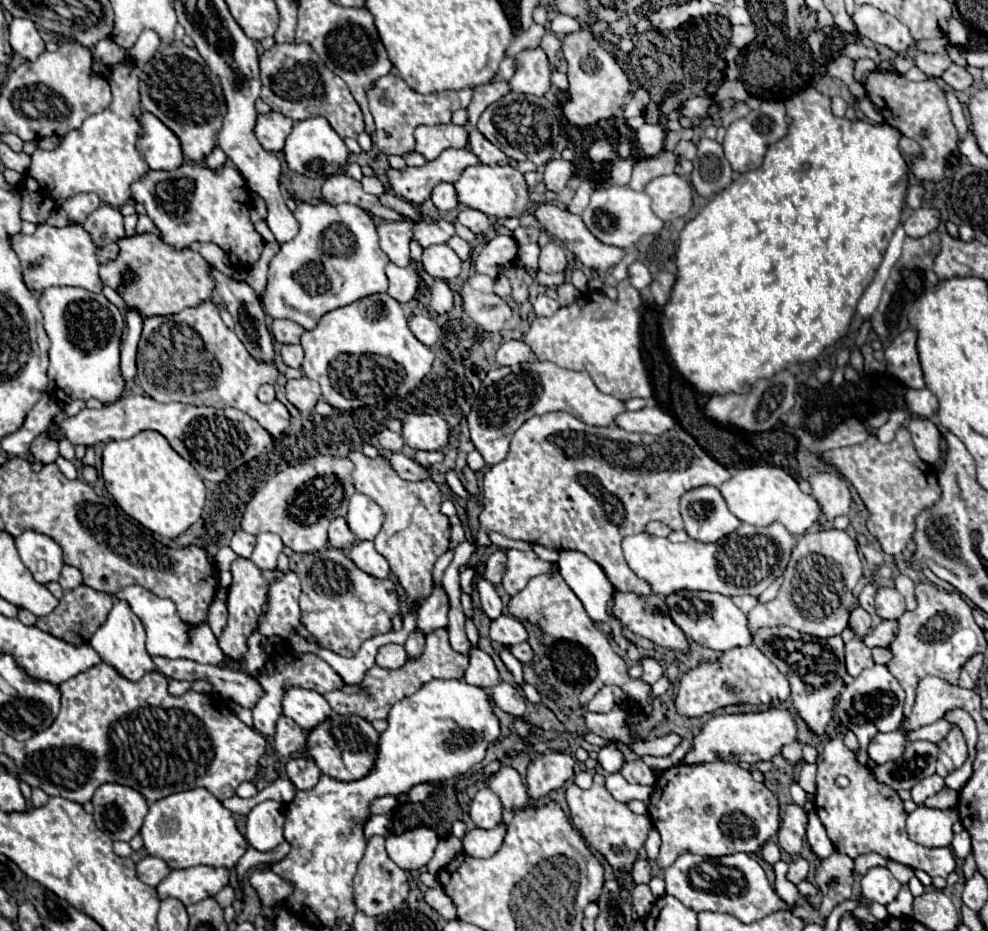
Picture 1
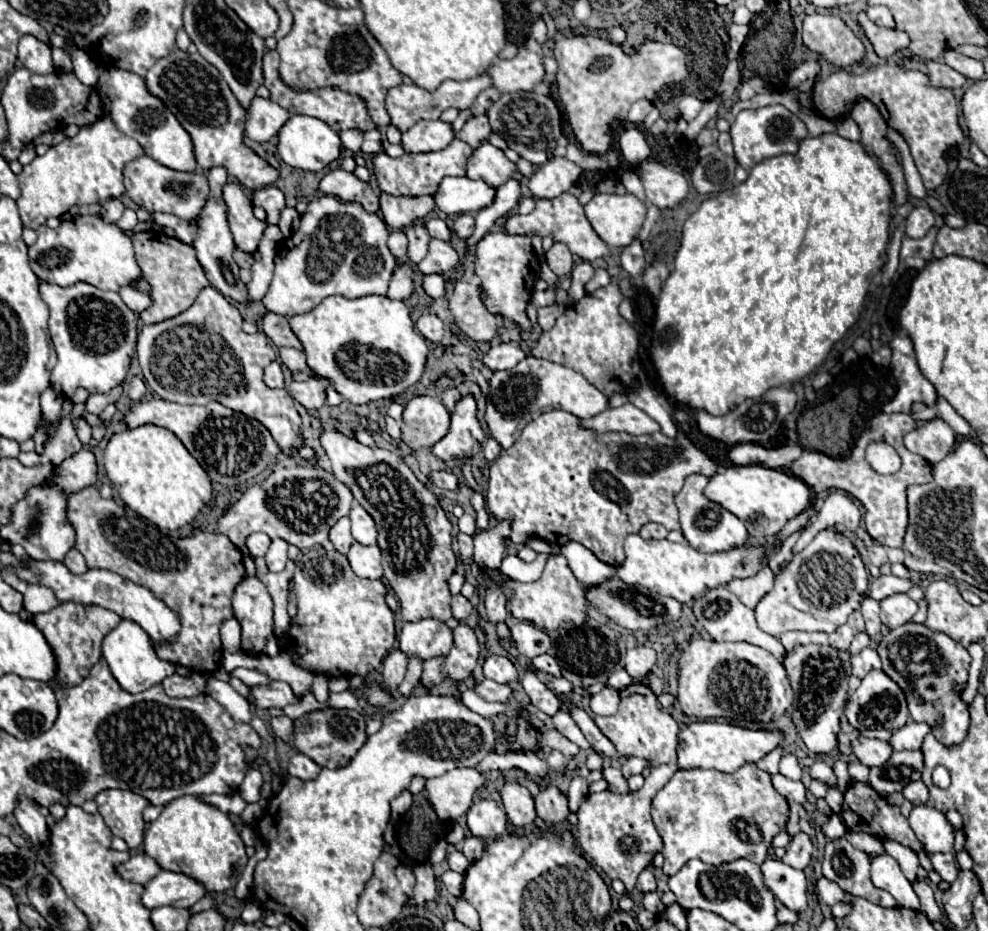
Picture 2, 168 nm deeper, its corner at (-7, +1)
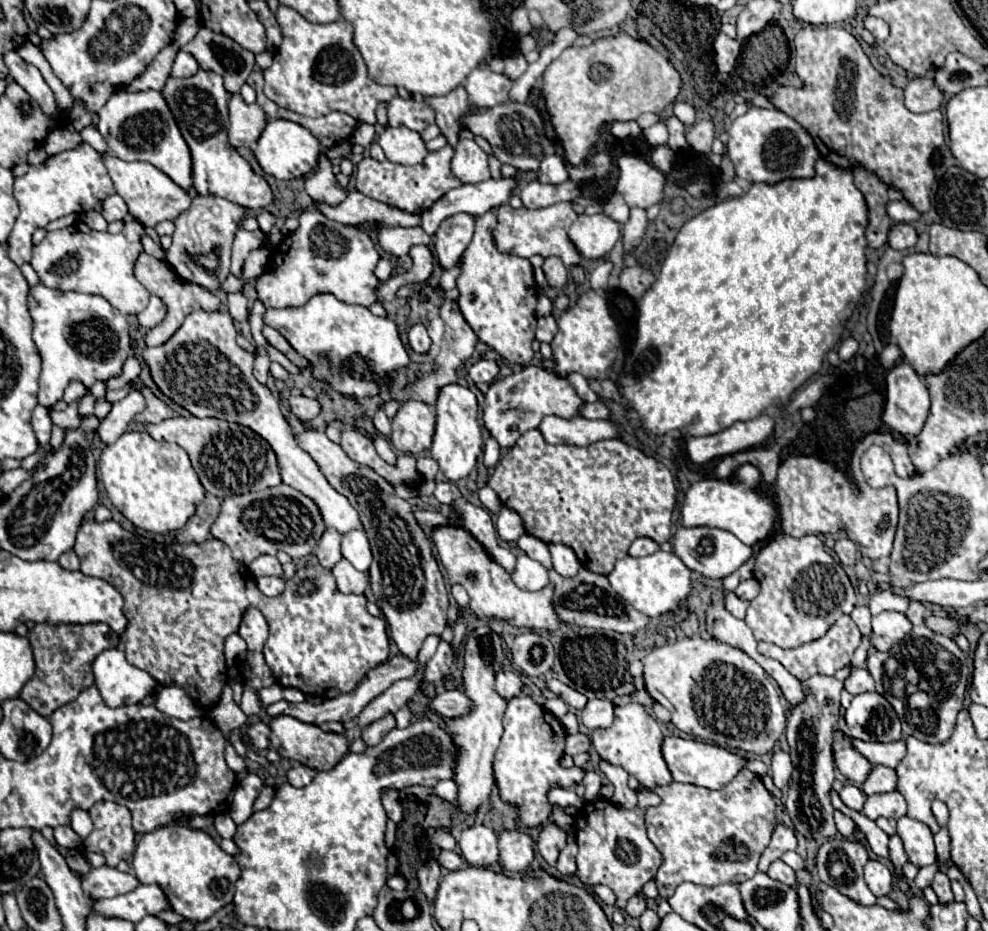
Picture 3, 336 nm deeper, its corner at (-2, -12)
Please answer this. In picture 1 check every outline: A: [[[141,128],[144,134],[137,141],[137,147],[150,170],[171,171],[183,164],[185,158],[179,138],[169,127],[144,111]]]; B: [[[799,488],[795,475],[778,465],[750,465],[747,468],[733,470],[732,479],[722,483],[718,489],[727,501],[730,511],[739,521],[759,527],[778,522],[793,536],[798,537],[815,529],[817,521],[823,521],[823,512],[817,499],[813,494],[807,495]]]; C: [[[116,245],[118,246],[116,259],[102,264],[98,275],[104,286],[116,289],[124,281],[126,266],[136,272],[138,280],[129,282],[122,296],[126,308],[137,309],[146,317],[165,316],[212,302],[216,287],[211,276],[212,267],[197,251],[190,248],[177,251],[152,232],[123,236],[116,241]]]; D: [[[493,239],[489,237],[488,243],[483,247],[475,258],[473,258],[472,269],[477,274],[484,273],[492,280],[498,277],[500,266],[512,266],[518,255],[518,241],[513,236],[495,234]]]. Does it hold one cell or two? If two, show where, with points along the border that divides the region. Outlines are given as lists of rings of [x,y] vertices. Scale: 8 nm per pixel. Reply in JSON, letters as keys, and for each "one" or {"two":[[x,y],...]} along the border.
{"A":"one","B":"one","C":"one","D":"one"}

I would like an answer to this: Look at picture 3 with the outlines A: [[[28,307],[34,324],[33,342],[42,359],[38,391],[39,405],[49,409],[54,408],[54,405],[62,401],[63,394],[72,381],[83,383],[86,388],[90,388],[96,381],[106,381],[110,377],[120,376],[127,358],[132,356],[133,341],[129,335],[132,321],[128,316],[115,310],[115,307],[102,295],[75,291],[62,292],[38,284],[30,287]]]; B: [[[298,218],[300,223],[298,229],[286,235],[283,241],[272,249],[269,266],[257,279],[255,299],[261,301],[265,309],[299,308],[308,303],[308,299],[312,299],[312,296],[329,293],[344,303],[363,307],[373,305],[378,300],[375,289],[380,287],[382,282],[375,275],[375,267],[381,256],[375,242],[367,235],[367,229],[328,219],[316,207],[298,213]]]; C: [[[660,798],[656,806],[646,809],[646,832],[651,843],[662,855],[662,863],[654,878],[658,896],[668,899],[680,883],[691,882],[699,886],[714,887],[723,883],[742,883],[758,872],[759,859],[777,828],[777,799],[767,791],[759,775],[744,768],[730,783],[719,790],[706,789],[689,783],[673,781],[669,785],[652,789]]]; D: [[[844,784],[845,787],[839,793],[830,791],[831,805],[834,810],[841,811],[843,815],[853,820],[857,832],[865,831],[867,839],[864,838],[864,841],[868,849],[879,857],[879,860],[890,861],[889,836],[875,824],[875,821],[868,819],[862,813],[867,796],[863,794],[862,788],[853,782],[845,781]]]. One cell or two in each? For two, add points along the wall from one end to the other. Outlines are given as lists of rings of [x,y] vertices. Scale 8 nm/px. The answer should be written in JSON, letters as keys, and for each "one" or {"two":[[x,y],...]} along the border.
{"A":"one","B":"one","C":"one","D":{"two":[[839,793],[840,798],[850,808],[861,811]]}}

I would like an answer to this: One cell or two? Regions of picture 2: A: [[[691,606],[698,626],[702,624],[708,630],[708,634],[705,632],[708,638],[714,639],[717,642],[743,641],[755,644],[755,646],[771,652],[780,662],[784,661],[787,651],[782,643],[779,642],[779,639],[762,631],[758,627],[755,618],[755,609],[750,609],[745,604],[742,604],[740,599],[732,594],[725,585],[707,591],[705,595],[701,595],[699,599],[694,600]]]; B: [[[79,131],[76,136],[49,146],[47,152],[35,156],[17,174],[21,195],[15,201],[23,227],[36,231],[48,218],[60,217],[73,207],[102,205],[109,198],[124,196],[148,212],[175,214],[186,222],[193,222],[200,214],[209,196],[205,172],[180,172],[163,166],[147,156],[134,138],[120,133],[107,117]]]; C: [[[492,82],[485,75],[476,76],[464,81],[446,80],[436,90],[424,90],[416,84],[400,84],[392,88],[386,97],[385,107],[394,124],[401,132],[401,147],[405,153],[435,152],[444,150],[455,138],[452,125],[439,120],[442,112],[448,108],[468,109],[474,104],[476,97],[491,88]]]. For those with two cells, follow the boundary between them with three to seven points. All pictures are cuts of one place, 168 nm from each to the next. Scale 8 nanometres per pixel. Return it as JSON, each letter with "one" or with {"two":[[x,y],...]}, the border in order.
{"A":"one","B":{"two":[[144,153],[129,161],[122,168],[122,181],[126,195]]},"C":{"two":[[438,119],[419,119],[401,133]]}}

